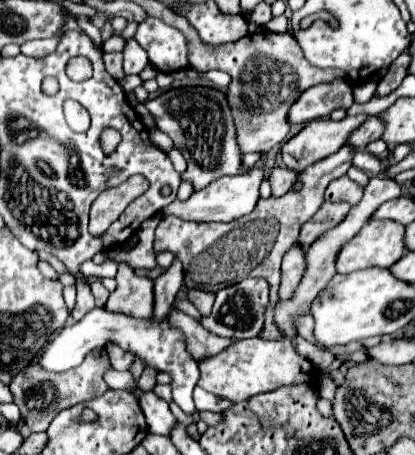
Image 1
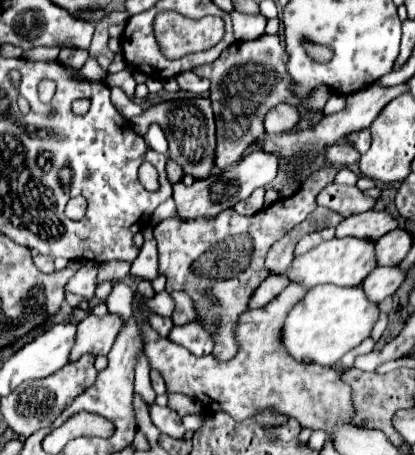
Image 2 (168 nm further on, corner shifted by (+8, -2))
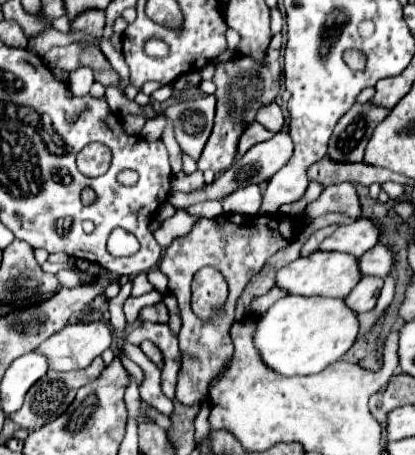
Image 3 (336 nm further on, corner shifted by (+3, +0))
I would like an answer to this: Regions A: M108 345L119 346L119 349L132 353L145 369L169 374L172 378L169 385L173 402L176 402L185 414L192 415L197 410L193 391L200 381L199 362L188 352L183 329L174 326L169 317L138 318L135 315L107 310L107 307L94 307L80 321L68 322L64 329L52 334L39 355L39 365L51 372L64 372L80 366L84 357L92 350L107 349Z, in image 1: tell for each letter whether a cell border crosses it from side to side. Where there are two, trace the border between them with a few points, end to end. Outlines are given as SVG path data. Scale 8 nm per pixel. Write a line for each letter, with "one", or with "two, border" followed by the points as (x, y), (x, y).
A: one

